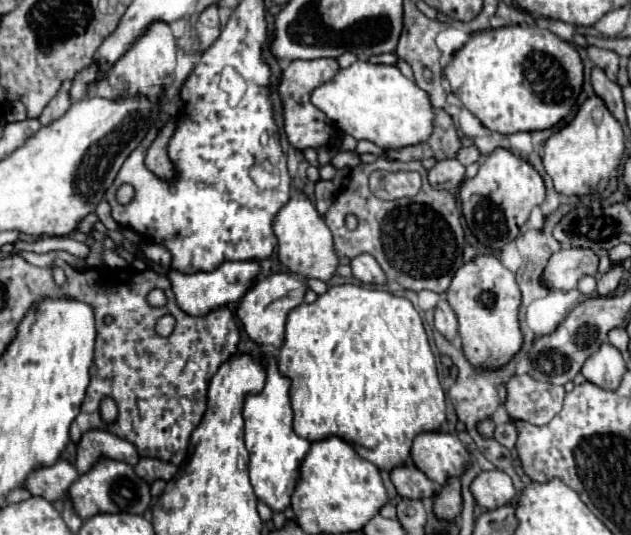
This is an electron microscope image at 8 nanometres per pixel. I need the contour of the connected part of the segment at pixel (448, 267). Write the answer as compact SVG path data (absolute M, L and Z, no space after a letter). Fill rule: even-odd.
M379 159L371 165L359 165L351 171L351 183L343 189L329 211L325 213L325 223L333 231L335 251L339 257L357 257L361 253L369 253L377 259L381 269L385 271L389 281L399 283L403 289L411 291L435 291L445 293L455 271L463 265L463 227L461 213L457 209L455 195L449 191L431 189L427 181L427 171L421 161L401 163ZM375 169L383 171L417 171L423 177L421 191L411 199L397 201L381 201L377 199L367 185L369 173ZM355 215L357 227L347 231L345 217Z

